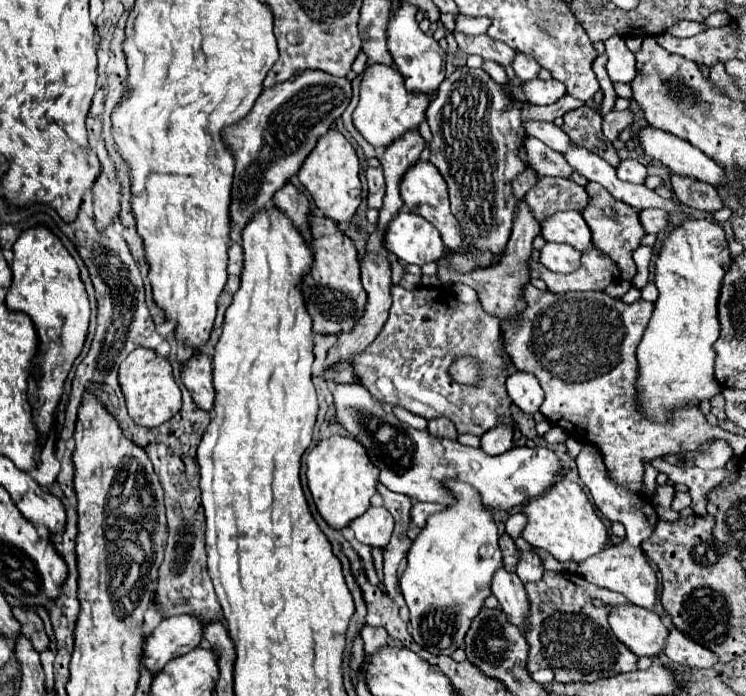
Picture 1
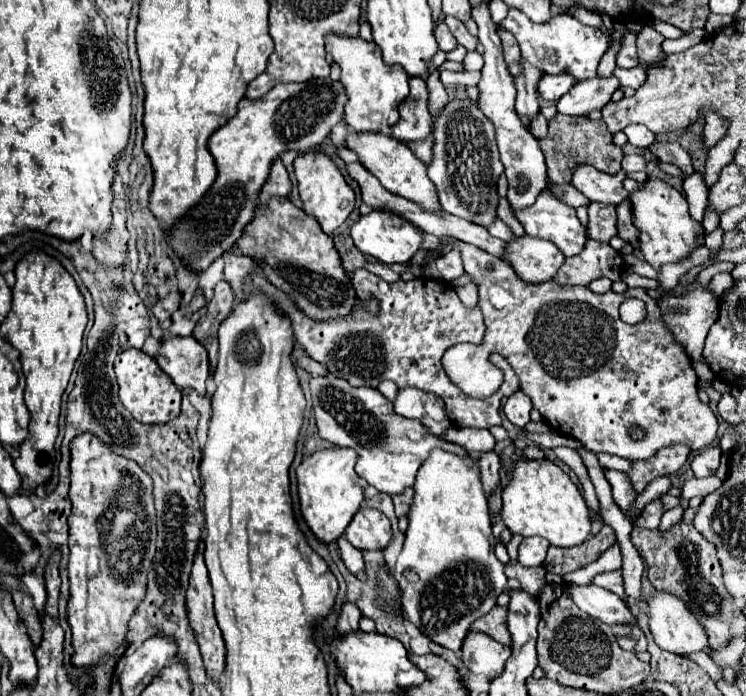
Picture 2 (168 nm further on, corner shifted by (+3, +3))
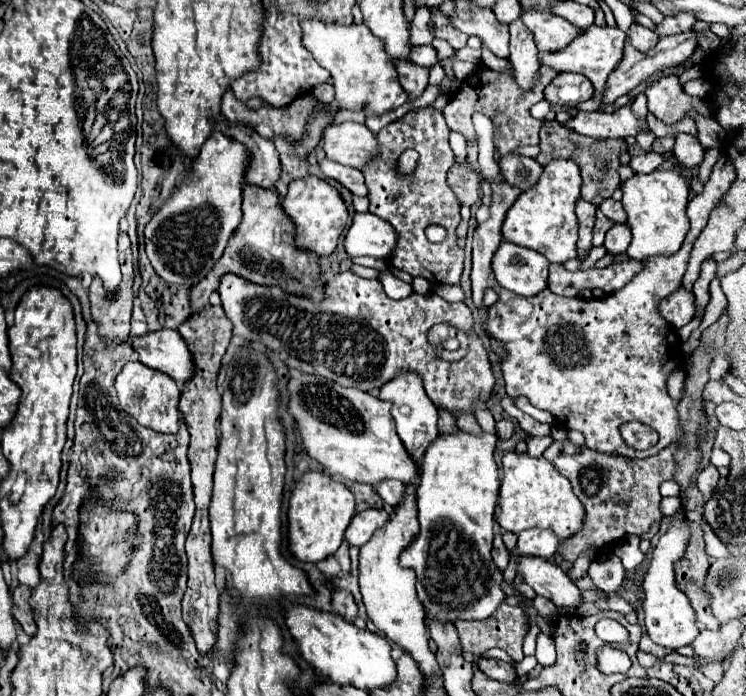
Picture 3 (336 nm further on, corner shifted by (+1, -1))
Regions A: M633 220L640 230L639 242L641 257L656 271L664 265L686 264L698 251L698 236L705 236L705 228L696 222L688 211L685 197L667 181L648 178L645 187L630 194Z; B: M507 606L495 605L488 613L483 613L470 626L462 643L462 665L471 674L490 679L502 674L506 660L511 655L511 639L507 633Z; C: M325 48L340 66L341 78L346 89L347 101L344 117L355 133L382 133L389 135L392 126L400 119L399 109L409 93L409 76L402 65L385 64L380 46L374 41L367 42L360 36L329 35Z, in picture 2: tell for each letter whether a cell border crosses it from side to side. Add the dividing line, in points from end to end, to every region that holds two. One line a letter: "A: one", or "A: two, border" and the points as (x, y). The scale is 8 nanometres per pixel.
A: one
B: two, border (469, 630), (480, 630), (489, 633), (498, 641), (510, 645)
C: one

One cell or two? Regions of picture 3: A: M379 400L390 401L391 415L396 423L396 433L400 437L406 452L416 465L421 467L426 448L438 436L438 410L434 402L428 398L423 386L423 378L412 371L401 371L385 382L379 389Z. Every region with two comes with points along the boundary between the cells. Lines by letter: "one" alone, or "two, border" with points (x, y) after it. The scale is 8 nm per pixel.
A: one

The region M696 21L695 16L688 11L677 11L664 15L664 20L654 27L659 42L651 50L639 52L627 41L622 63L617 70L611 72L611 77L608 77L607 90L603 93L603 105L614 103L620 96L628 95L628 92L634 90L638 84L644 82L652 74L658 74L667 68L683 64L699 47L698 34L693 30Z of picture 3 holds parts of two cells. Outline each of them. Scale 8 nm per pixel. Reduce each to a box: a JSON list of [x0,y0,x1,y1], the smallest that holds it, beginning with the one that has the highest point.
[[654,11,696,39],[603,29,698,105]]

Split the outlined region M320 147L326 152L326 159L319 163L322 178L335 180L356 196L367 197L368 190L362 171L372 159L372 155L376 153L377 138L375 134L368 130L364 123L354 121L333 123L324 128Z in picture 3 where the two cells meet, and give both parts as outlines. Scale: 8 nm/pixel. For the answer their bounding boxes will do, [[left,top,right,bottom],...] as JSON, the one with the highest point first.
[[320,121,377,171],[319,159,368,197]]

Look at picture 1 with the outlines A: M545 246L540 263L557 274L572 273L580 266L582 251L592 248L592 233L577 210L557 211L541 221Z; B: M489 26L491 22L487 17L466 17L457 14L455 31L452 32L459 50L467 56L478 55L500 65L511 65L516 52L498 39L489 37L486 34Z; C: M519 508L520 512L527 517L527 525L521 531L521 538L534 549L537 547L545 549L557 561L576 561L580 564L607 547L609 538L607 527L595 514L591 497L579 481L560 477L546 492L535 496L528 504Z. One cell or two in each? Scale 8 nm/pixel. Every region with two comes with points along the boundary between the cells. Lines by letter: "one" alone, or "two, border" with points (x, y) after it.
A: two, border (547, 242), (565, 242), (581, 252)
B: two, border (455, 31), (459, 30), (473, 35), (485, 34)
C: one

